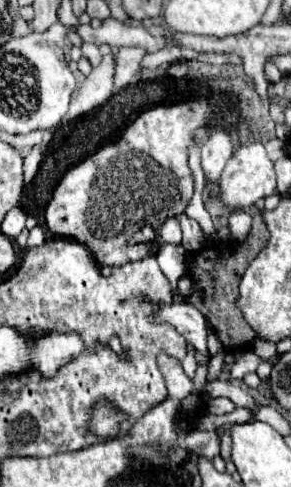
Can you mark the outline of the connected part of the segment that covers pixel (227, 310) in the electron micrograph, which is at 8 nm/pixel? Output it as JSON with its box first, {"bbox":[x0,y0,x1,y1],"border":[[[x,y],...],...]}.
{"bbox":[187,212,269,352],"border":[[[257,212],[249,236],[245,238],[245,242],[237,244],[231,250],[229,258],[223,256],[221,246],[219,246],[219,250],[215,250],[215,246],[205,246],[201,252],[195,252],[191,256],[191,262],[189,262],[189,268],[187,268],[187,276],[193,282],[193,294],[187,296],[187,302],[191,306],[197,306],[197,310],[203,312],[203,316],[207,318],[207,322],[213,326],[215,334],[223,342],[223,346],[227,346],[225,348],[227,352],[249,350],[251,342],[257,338],[257,332],[245,322],[241,310],[235,306],[235,298],[237,298],[239,282],[241,282],[247,266],[265,248],[267,240],[269,240],[269,230],[265,226],[265,220],[263,220],[261,212]]]}

